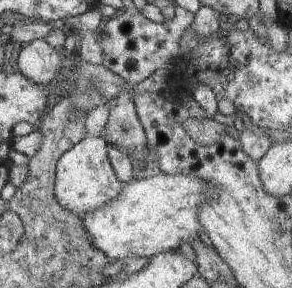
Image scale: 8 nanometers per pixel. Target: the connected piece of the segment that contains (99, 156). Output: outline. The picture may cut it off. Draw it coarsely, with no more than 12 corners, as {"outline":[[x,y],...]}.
{"outline":[[86,136],[55,165],[55,196],[82,217],[124,183],[104,137]]}

